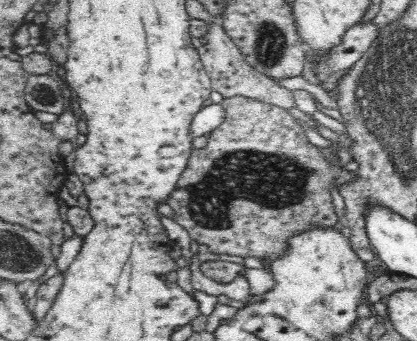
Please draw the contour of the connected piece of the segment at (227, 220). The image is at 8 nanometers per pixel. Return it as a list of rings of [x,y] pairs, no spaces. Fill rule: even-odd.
[[[244,96],[223,98],[219,104],[224,108],[225,121],[207,135],[205,147],[188,155],[188,163],[173,192],[166,197],[173,210],[170,218],[186,228],[189,237],[202,249],[243,258],[278,257],[287,252],[287,241],[292,236],[312,228],[335,228],[338,217],[328,189],[334,181],[340,186],[354,179],[355,173],[346,172],[322,158],[318,146],[310,143],[304,129],[286,109]]]

